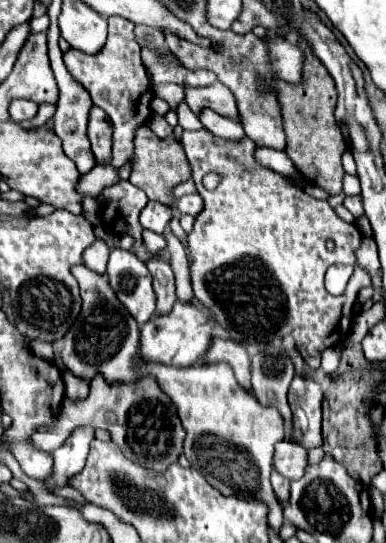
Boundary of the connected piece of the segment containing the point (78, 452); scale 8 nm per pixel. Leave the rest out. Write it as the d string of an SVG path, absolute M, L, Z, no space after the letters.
M77 427L67 437L67 443L63 443L63 447L53 451L53 459L55 459L53 475L45 481L45 487L49 491L53 487L67 485L67 481L85 467L89 443L93 439L95 439L95 427Z

